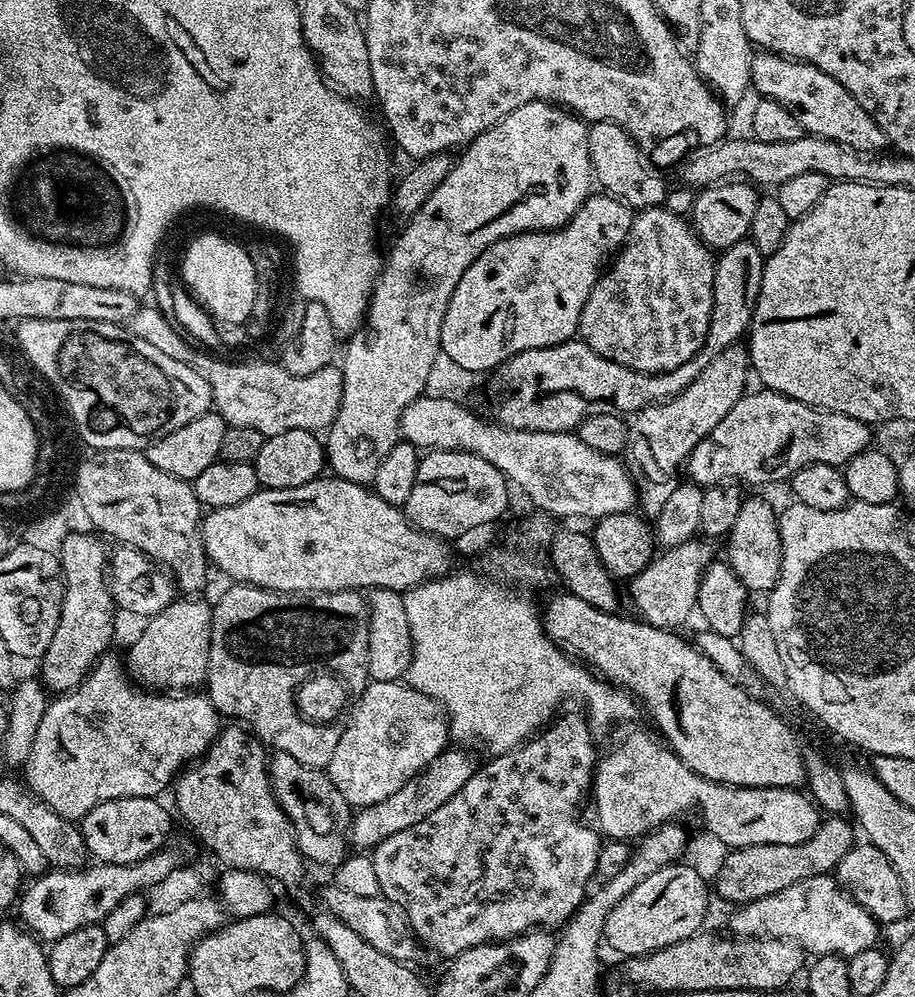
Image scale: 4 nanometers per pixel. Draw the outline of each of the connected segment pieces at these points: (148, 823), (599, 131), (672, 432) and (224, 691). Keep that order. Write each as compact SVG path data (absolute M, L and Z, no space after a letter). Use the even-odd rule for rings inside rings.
M119 797L110 802L94 806L83 816L79 825L84 845L97 861L109 866L114 864L133 864L159 853L168 840L168 831L172 824L168 821L168 812L160 805L161 801L150 797Z
M608 121L596 122L588 129L588 158L592 163L592 174L597 185L601 184L603 191L615 200L621 200L633 210L646 208L658 208L665 203L668 192L664 189L664 180L646 163L645 157L641 156L636 144L633 143L628 133L616 124Z
M743 343L731 344L722 354L718 354L702 370L698 376L676 397L662 404L652 404L649 408L635 413L631 421L630 432L630 453L632 460L645 472L652 476L656 484L664 480L664 476L672 476L676 472L676 467L683 465L688 459L688 455L730 414L733 406L746 395L749 387L748 376L750 377L750 361L748 359L748 349ZM656 468L660 472L656 472ZM664 475L664 476L663 476Z
M232 582L229 585L229 588L221 594L220 601L212 604L212 637L206 673L206 685L208 684L206 694L211 697L217 712L225 717L241 716L245 720L241 721L269 749L290 754L290 758L298 758L298 762L311 768L327 769L330 758L334 758L334 749L338 747L341 729L336 726L309 723L297 712L294 693L304 683L300 678L300 668L284 668L284 664L268 664L268 604L276 600L275 590L243 582Z

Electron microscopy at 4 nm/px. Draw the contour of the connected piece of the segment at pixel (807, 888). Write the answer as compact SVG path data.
M831 875L806 878L778 894L770 894L769 898L774 898L774 900L780 898L778 906L774 906L776 910L770 910L770 912L790 912L790 916L784 918L784 920L788 920L790 928L788 930L778 928L778 937L797 941L801 946L801 953L808 954L809 952L812 958L824 956L843 956L847 958L871 948L877 943L875 941L876 928L878 929L877 921L873 920L872 916L847 893L841 891Z

